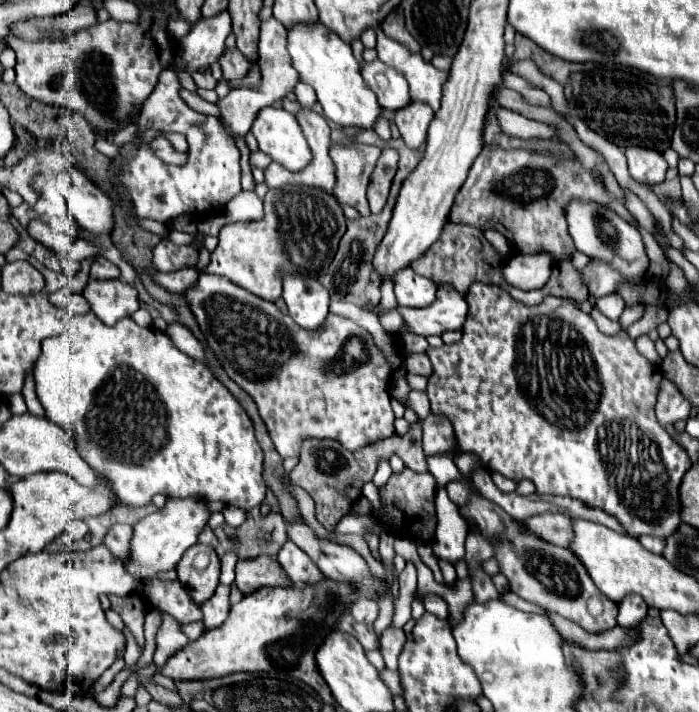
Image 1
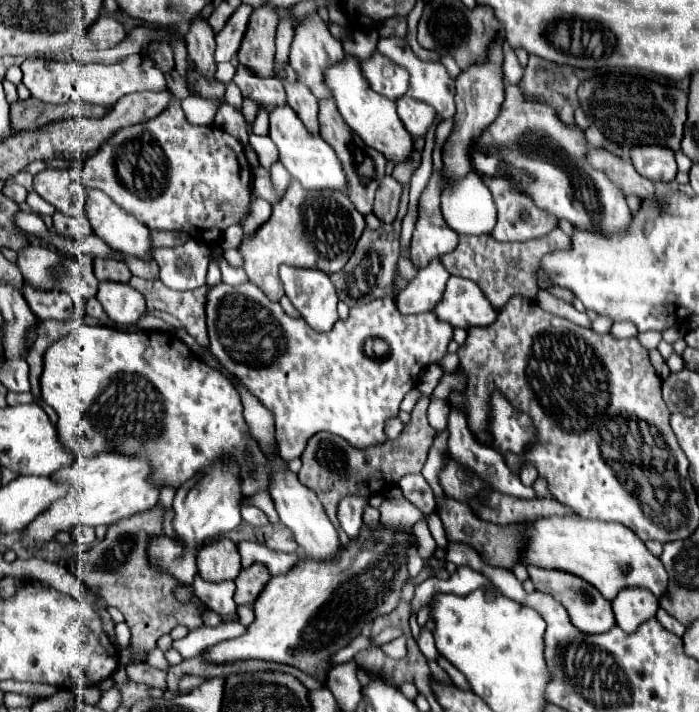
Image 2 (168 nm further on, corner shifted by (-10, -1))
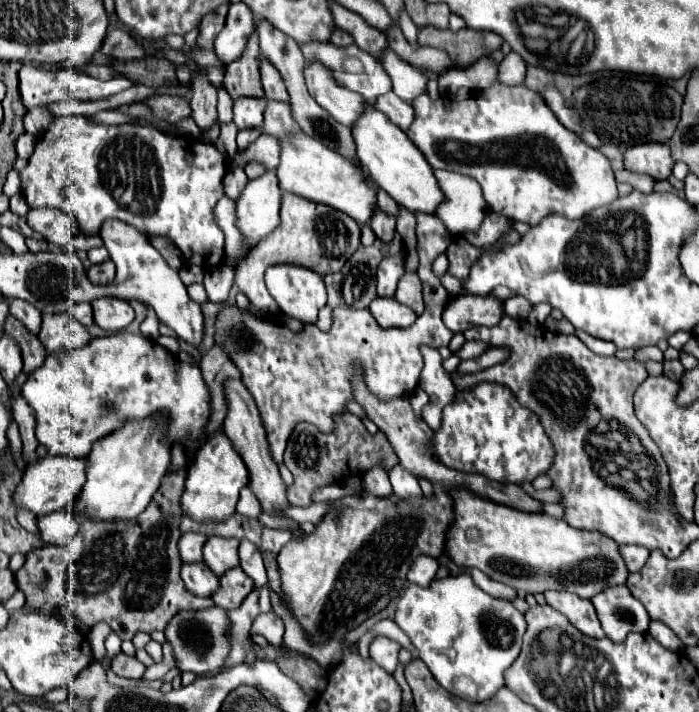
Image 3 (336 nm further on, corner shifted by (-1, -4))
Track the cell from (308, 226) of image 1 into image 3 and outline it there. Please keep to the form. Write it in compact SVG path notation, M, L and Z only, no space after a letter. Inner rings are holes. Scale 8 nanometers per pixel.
M285 192L283 200L281 200L279 226L271 234L261 238L259 244L249 252L249 256L235 268L235 284L249 298L253 308L275 314L275 312L279 312L279 306L267 292L265 280L263 280L263 274L269 266L297 264L297 266L307 266L307 268L315 270L317 274L325 276L325 274L341 270L341 266L347 262L347 258L357 250L359 236L361 236L359 224L353 218L349 218L347 214L343 214L341 210L333 210L331 206L309 202L301 196Z

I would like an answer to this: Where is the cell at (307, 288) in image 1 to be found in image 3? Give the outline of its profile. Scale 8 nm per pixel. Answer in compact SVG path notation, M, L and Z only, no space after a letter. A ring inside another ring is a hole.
M277 264L271 266L265 272L265 284L273 300L279 304L281 312L287 316L297 318L303 324L315 324L317 322L317 312L327 304L327 292L323 284L323 276L317 272L303 268L303 266L293 266L293 264Z

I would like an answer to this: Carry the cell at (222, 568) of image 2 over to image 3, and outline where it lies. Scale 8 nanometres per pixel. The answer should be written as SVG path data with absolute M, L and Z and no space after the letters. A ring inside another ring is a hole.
M211 536L211 538L207 538L207 542L203 546L203 562L217 576L223 576L227 570L239 566L237 548L239 548L239 540L237 538Z

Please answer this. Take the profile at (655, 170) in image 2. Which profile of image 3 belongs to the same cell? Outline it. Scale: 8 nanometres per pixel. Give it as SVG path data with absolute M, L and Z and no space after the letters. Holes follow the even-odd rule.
M641 144L641 146L631 146L625 152L625 170L637 172L637 174L647 174L655 180L667 180L671 176L673 160L669 154L667 144Z

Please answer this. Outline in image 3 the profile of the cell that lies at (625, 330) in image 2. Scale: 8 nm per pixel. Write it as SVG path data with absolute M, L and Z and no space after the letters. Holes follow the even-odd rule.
M577 330L577 336L595 352L595 354L603 354L603 356L615 356L617 346L613 342L605 342L605 340L597 340L589 334L581 334L581 330Z

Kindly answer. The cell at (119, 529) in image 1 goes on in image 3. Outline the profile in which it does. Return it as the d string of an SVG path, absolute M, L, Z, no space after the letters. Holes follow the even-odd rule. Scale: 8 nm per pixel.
M187 532L179 538L179 556L183 562L199 562L201 560L201 546L207 540L207 536L203 534L195 534L195 532Z

